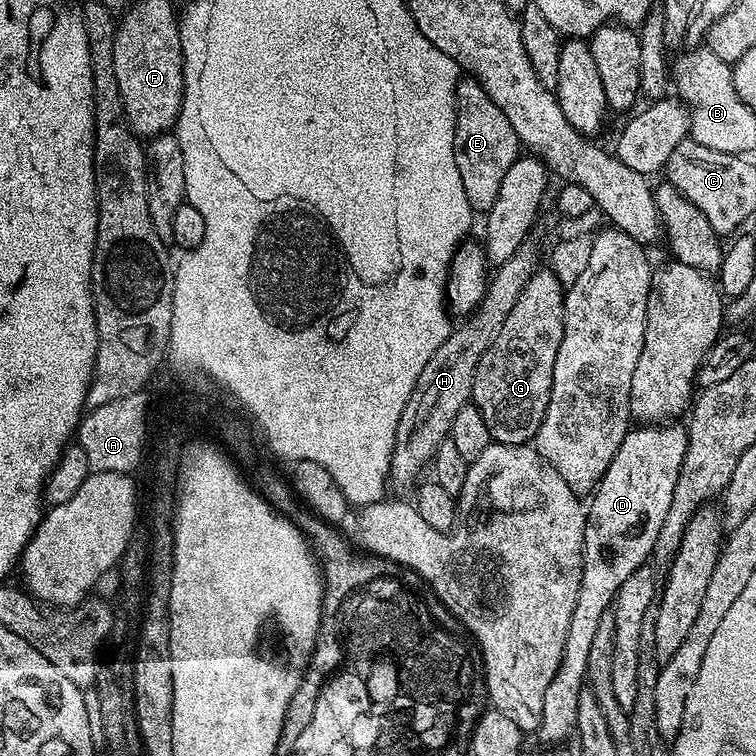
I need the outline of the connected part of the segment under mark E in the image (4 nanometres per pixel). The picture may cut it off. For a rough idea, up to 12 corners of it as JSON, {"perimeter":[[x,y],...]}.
{"perimeter":[[478,81],[456,88],[454,162],[486,214],[522,145]]}

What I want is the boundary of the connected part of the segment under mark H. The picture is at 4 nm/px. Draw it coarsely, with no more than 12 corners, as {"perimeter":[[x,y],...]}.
{"perimeter":[[524,240],[434,350],[388,471],[407,497],[471,401],[474,370],[541,267]]}

